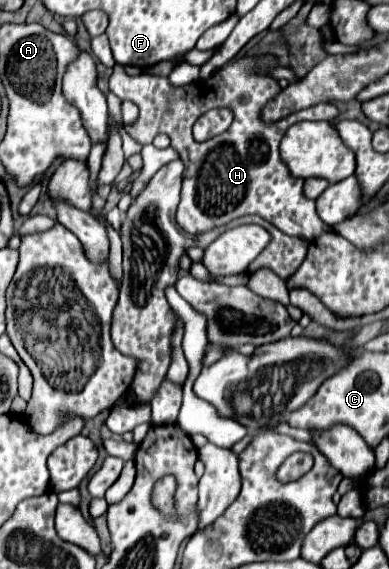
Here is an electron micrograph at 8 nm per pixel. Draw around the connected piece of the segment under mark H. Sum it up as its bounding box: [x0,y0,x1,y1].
[110,55,338,241]

